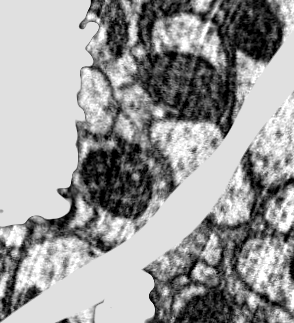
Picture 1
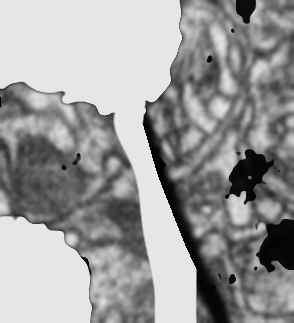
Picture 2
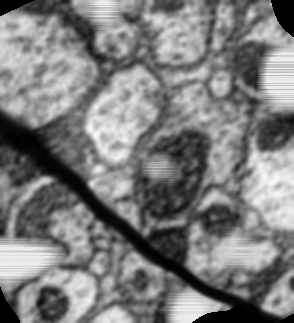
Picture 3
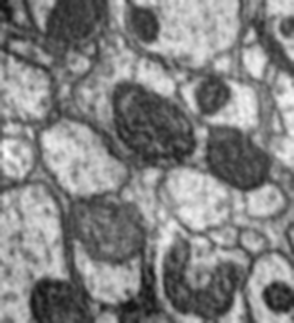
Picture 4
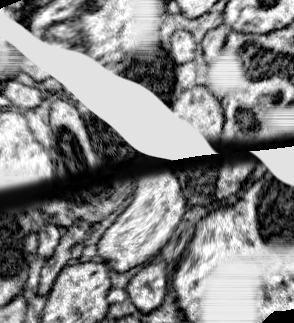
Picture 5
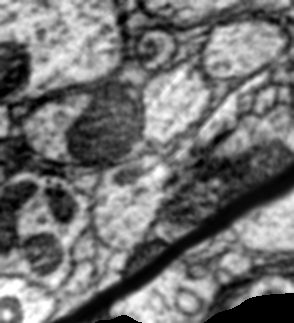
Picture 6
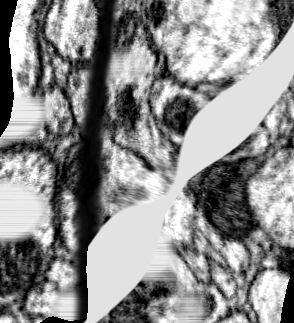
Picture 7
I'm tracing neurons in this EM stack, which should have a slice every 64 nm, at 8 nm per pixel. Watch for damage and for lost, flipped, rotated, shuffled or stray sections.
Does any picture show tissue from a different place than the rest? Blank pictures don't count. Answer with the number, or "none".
2

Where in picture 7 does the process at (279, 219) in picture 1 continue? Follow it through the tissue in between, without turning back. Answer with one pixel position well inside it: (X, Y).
(55, 109)

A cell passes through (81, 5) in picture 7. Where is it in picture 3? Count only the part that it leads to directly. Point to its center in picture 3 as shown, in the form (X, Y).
(178, 18)

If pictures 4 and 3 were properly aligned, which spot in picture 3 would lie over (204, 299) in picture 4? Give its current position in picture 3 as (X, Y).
(34, 234)

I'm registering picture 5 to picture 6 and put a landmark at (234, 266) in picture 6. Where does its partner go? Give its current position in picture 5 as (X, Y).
(19, 91)

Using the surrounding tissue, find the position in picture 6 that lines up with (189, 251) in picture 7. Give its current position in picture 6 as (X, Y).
(93, 241)

